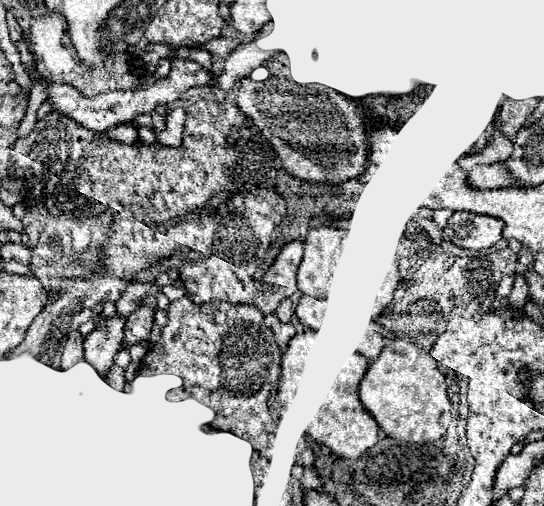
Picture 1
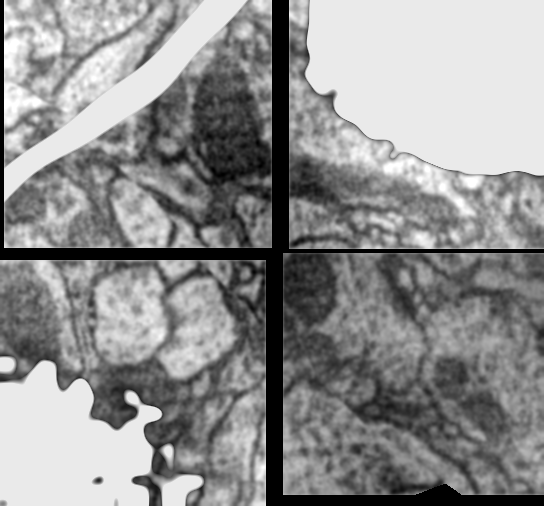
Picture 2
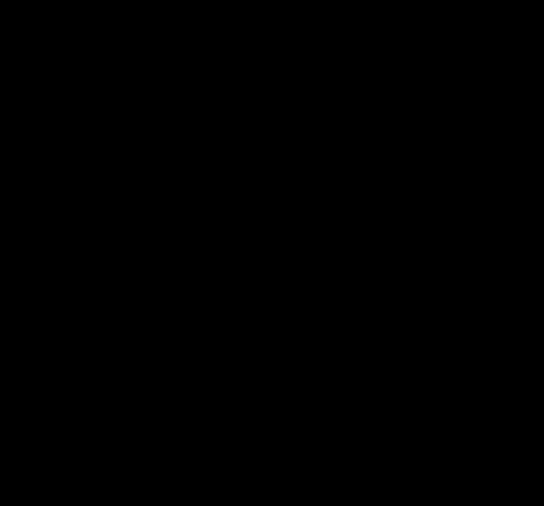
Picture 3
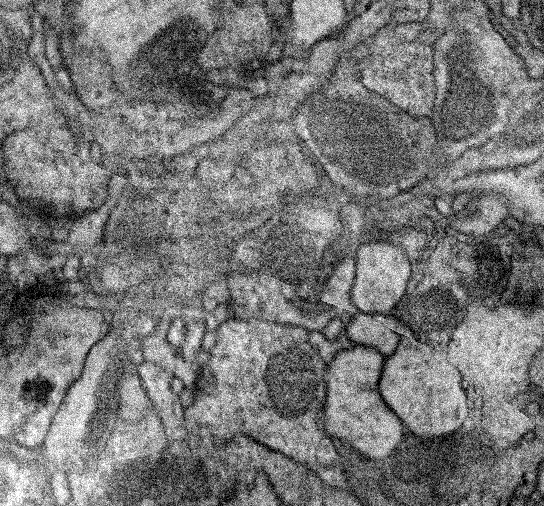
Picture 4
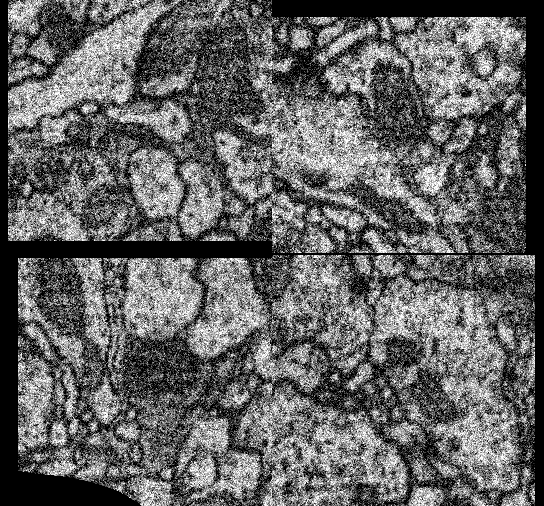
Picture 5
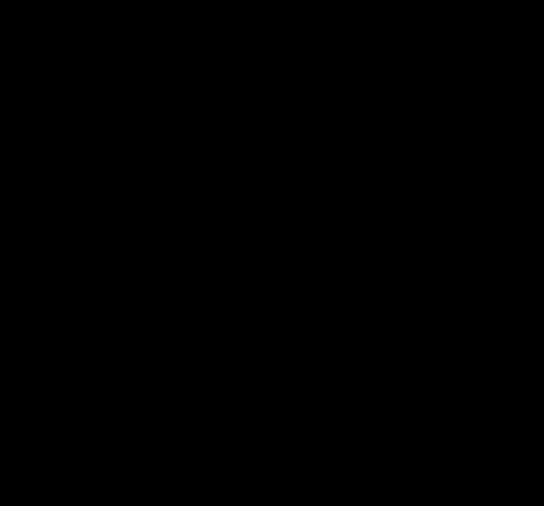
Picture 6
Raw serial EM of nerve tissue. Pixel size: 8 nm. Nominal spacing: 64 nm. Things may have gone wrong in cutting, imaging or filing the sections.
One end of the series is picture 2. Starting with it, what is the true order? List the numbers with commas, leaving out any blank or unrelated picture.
2, 5, 1, 4

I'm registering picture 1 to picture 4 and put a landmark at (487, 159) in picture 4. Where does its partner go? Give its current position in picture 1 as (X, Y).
(494, 178)

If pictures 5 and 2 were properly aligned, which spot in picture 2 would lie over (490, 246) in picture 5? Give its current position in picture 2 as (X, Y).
(541, 239)

